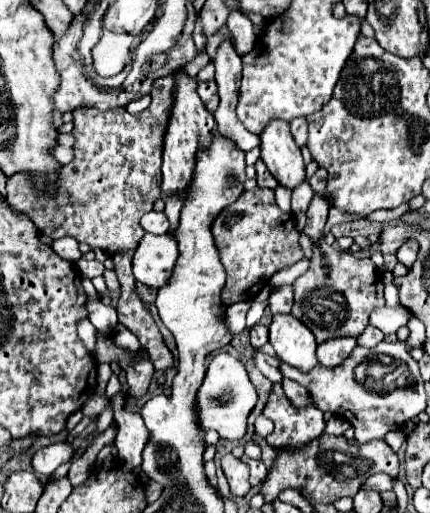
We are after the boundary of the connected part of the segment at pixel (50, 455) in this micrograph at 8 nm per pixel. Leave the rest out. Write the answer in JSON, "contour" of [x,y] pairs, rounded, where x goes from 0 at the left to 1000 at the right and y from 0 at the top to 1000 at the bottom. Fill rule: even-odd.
{"contour":[[[133,862],[133,865],[114,865],[95,877],[86,877],[77,885],[77,897],[72,897],[72,908],[86,924],[100,924],[100,928],[119,928],[128,920],[128,912],[147,901],[156,901],[165,889],[170,889],[170,873],[151,862]]]}

